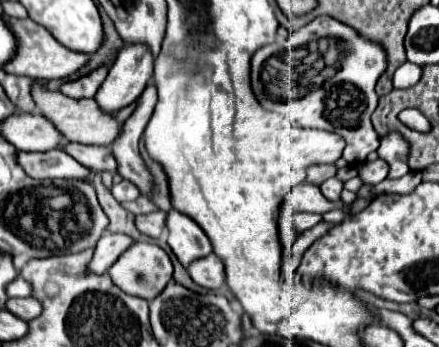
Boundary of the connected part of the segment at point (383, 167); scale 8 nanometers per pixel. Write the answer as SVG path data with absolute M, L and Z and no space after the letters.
M380 158L376 162L362 162L358 166L358 176L364 184L378 184L388 176L388 164Z

